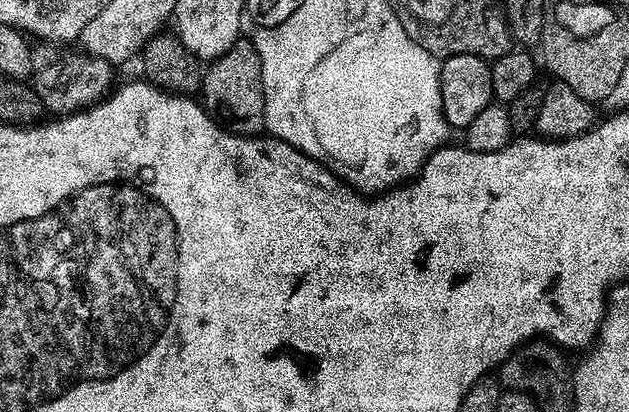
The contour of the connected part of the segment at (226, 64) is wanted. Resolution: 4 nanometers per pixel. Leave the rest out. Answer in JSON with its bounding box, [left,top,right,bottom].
[201,40,265,137]

